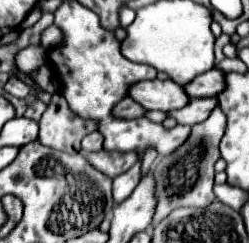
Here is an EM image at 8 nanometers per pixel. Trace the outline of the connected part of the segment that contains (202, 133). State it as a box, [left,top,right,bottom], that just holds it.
[154,107,226,223]

